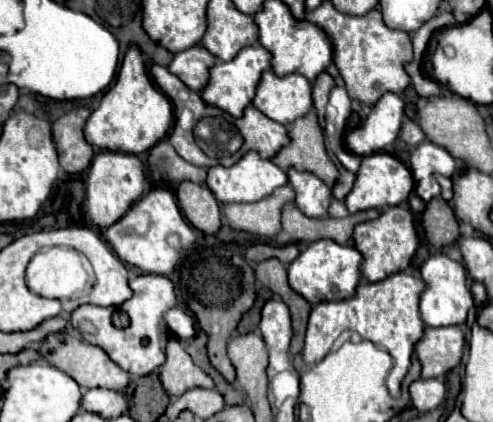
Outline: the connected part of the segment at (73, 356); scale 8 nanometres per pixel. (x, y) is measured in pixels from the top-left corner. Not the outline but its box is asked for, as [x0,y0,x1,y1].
[37,330,129,392]

